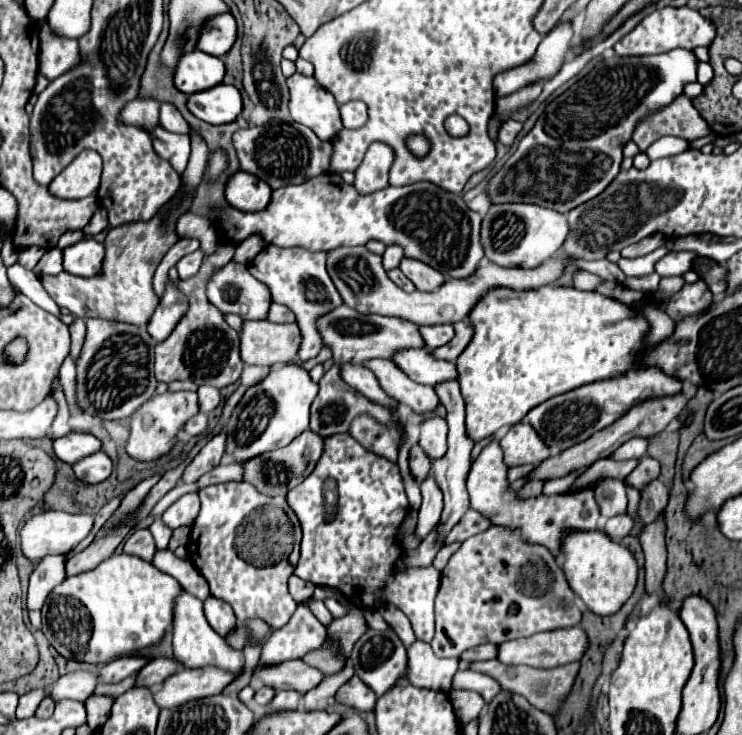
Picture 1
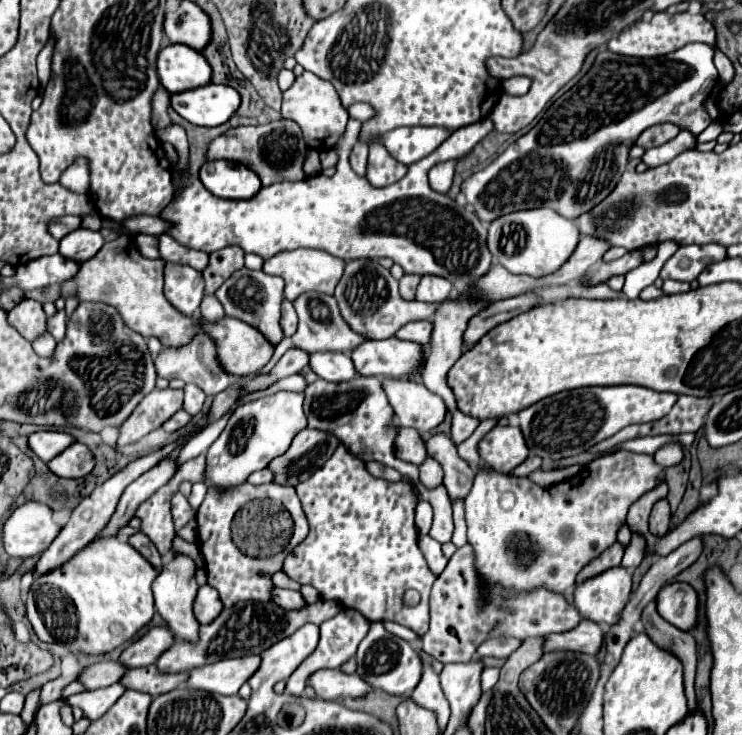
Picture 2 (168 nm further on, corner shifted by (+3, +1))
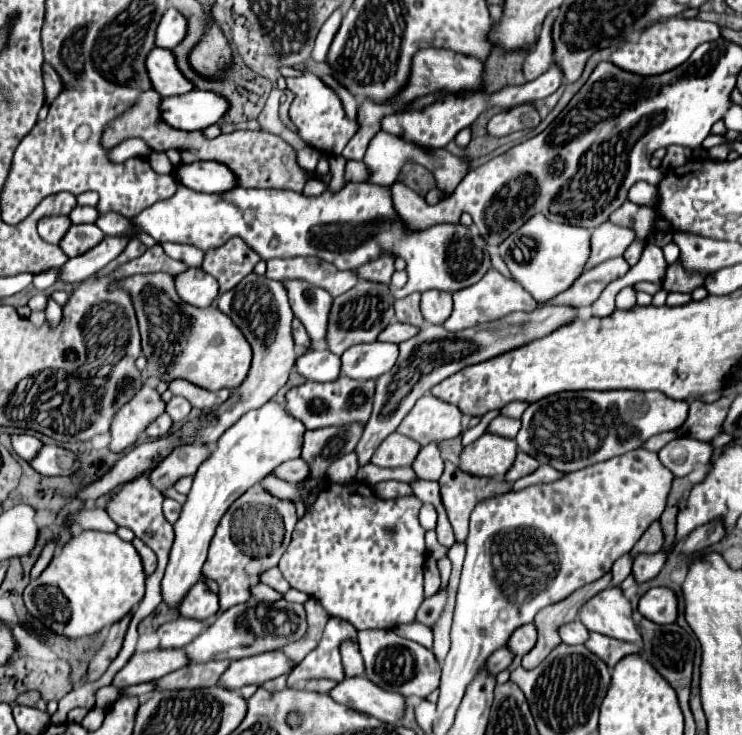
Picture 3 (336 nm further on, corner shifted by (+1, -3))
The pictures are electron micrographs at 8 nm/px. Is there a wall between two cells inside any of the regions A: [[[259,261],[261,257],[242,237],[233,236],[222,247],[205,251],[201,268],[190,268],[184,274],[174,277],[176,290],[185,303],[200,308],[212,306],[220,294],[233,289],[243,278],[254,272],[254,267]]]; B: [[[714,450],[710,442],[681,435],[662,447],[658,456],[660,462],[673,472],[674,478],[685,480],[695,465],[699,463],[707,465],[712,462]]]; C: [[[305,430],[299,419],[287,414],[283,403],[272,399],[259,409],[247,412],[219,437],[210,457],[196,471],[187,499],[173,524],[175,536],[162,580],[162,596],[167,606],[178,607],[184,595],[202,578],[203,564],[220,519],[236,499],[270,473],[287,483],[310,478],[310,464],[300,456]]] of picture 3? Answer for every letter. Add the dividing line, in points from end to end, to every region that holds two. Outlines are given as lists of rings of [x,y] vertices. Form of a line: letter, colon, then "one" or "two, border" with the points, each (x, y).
A: two, border (201, 267), (216, 280), (220, 293)
B: one
C: two, border (300, 456), (281, 462), (272, 472)

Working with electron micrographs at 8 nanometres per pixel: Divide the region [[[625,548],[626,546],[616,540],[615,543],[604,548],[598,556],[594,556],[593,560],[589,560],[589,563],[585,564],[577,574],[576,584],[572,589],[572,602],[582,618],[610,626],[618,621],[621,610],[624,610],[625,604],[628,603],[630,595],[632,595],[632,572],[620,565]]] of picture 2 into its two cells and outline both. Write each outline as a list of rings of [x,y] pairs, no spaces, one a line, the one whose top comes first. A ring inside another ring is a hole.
[[[618,540],[604,548],[603,552],[594,556],[593,560],[589,560],[589,563],[581,568],[581,571],[577,574],[576,583],[589,579],[589,576],[599,575],[602,571],[609,570],[610,567],[619,566],[624,557],[625,548],[626,546]]]
[[[619,566],[574,584],[573,604],[582,618],[614,625],[632,595],[632,572]]]

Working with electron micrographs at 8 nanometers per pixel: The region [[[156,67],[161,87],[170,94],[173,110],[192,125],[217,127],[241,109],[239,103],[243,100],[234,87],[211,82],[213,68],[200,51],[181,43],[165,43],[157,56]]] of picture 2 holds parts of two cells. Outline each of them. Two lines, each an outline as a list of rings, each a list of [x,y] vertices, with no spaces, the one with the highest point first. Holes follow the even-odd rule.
[[[165,43],[156,67],[161,87],[170,95],[203,87],[211,82],[213,75],[208,58],[181,43]]]
[[[206,83],[203,87],[170,95],[170,105],[185,121],[200,127],[227,123],[241,107],[240,93],[225,84]]]

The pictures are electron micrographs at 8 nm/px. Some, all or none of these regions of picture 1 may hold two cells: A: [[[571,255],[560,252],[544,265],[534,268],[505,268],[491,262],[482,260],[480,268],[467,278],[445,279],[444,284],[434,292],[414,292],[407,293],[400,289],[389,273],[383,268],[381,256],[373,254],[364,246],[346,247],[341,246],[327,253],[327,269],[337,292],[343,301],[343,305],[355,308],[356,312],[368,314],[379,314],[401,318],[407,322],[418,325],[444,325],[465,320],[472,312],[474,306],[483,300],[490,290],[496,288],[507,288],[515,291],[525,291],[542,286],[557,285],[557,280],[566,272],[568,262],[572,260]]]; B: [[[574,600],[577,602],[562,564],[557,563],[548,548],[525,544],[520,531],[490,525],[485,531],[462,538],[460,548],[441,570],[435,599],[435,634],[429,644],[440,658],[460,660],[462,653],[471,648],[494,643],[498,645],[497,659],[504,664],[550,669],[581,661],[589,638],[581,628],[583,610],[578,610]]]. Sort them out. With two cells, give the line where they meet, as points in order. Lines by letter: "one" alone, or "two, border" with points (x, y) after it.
A: one
B: two, border (580, 625), (539, 631), (531, 635), (503, 641), (498, 645)

